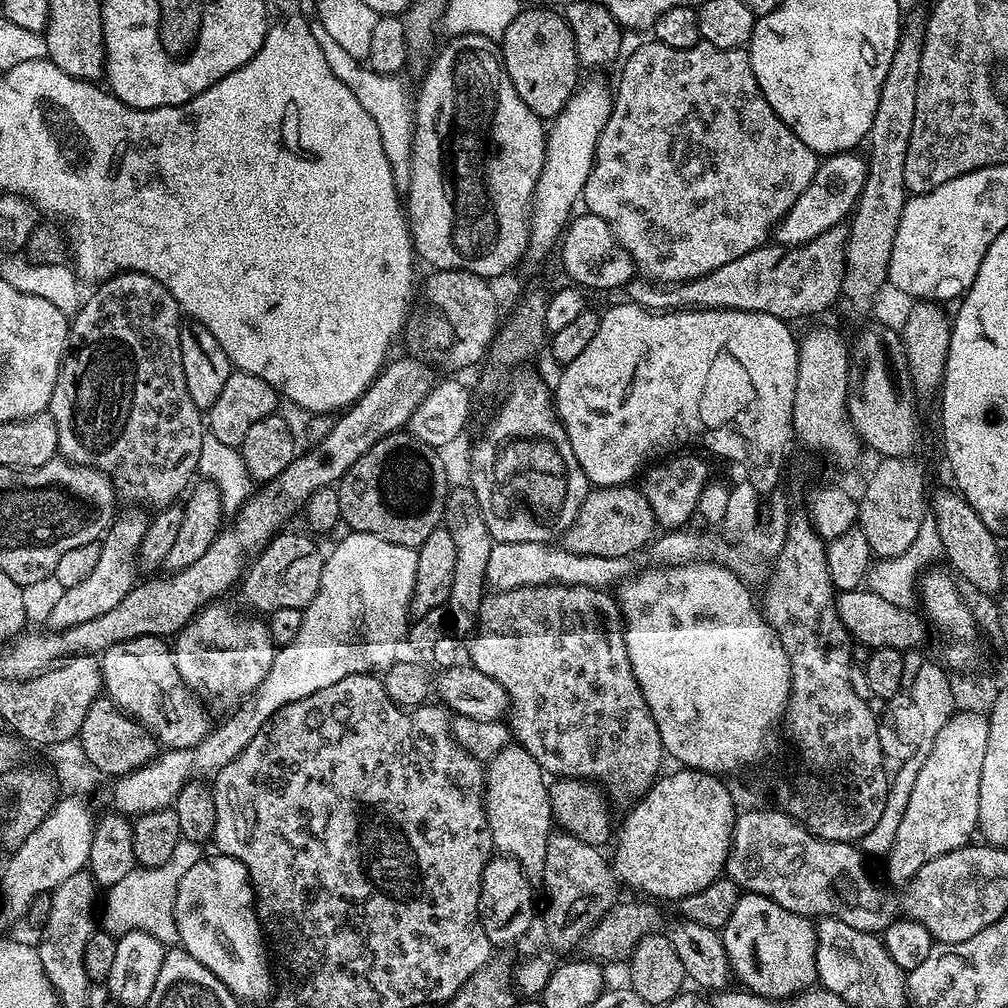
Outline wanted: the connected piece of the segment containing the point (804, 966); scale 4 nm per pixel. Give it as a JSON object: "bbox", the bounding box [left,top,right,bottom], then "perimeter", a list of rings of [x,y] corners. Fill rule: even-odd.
{"bbox":[722,892,816,1001],"perimeter":[[[756,892],[741,895],[736,902],[732,917],[722,930],[724,948],[732,964],[735,979],[741,980],[747,991],[770,1000],[783,1001],[789,996],[803,992],[816,980],[816,929],[807,916],[799,916],[776,904],[769,896],[759,896]]]}

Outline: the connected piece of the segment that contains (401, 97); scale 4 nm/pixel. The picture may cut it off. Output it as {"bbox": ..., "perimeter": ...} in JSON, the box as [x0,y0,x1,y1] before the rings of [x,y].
{"bbox":[316,30,414,193],"perimeter":[[[322,30],[316,32],[318,46],[322,46],[322,54],[326,54],[326,62],[330,62],[330,70],[354,90],[354,98],[366,106],[370,118],[378,122],[378,134],[382,138],[382,148],[386,150],[386,156],[390,162],[390,170],[394,174],[394,186],[397,192],[407,193],[410,186],[410,170],[412,169],[412,129],[414,127],[414,100],[408,96],[408,88],[400,81],[401,77],[396,74],[381,74],[373,72],[371,68],[362,67],[361,61],[355,60],[330,34]]]}

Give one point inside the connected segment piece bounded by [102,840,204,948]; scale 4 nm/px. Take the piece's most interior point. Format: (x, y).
(146, 900)

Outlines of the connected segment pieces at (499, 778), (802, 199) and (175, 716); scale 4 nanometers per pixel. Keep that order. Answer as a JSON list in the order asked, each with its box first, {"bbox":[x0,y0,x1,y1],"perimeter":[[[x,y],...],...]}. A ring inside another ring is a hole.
[{"bbox":[484,743,554,877],"perimeter":[[[509,743],[493,760],[487,761],[484,809],[488,815],[493,849],[497,853],[505,852],[512,859],[509,861],[515,862],[525,877],[543,877],[546,846],[554,831],[554,817],[548,797],[546,773],[519,744]]]},{"bbox":[774,152,868,246],"perimeter":[[[837,152],[819,161],[814,178],[810,186],[790,206],[790,210],[783,216],[774,229],[775,243],[780,246],[799,246],[809,244],[818,234],[826,230],[843,225],[849,219],[850,213],[856,207],[860,198],[860,191],[866,182],[868,161],[863,155],[851,152]]]},{"bbox":[100,636,210,749],"perimeter":[[[136,636],[133,640],[110,646],[102,653],[100,675],[107,699],[114,701],[127,716],[140,721],[165,749],[189,748],[208,736],[210,723],[207,714],[200,709],[201,701],[181,682],[169,645],[161,637]]]}]

